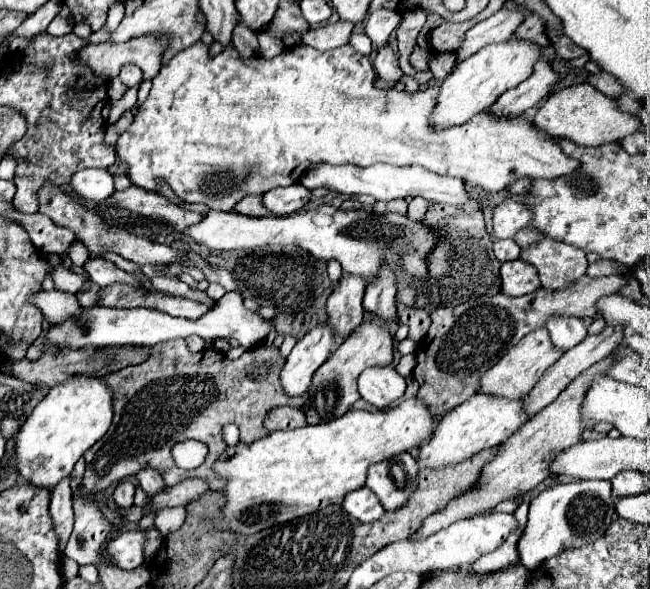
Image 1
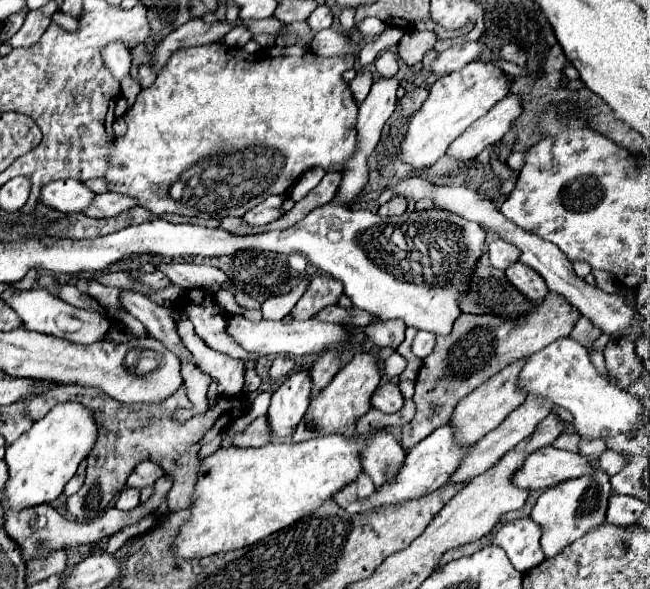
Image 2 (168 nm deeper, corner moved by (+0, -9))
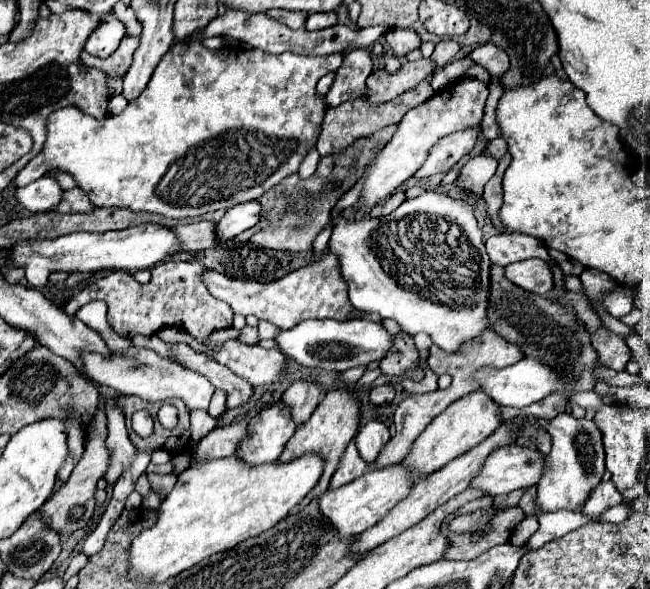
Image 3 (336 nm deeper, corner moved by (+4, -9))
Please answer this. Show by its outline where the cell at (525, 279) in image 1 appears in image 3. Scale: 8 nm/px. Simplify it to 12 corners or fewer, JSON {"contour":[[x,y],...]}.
{"contour":[[542,259],[506,267],[514,285],[538,295],[554,287],[552,269]]}

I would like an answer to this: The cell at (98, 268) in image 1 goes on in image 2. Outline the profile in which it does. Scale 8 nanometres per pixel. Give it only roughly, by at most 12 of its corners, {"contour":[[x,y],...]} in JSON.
{"contour":[[122,291],[122,307],[178,357],[180,343],[170,309],[138,291]]}

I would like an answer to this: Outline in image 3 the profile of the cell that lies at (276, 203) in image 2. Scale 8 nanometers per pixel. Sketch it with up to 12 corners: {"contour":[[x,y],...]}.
{"contour":[[256,201],[232,207],[214,225],[218,241],[254,227]]}

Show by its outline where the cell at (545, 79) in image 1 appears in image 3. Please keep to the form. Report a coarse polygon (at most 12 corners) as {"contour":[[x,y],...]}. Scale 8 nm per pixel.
{"contour":[[478,127],[442,137],[414,173],[450,171],[476,145]]}

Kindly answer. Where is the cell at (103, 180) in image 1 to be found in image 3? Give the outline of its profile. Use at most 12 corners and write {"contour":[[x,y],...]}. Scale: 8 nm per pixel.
{"contour":[[40,177],[14,187],[14,197],[28,211],[44,213],[60,203],[62,189]]}

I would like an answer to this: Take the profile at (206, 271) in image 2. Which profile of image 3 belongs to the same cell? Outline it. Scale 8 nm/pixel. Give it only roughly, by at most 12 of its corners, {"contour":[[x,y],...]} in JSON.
{"contour":[[338,257],[270,281],[204,283],[234,313],[280,329],[364,315],[348,301]]}

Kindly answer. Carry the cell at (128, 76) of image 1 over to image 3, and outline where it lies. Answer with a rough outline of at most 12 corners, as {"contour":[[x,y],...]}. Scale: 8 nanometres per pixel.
{"contour":[[106,15],[84,49],[102,59],[118,49],[126,27]]}

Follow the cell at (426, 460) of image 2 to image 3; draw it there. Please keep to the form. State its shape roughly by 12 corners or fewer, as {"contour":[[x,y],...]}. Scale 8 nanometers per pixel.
{"contour":[[402,465],[328,489],[318,509],[340,537],[376,525],[414,485]]}

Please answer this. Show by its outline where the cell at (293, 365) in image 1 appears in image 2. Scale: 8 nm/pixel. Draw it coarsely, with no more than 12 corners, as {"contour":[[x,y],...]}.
{"contour":[[310,369],[292,371],[268,409],[272,441],[294,433],[310,403]]}

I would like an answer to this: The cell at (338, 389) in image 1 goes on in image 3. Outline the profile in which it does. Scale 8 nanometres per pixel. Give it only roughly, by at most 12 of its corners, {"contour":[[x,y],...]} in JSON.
{"contour":[[332,389],[286,443],[278,461],[322,453],[318,485],[290,515],[328,491],[360,427],[360,403]]}

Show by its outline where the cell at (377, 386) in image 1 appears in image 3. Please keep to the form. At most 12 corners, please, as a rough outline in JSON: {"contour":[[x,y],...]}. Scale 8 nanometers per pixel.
{"contour":[[380,385],[370,391],[374,405],[390,403],[396,395],[394,385]]}

